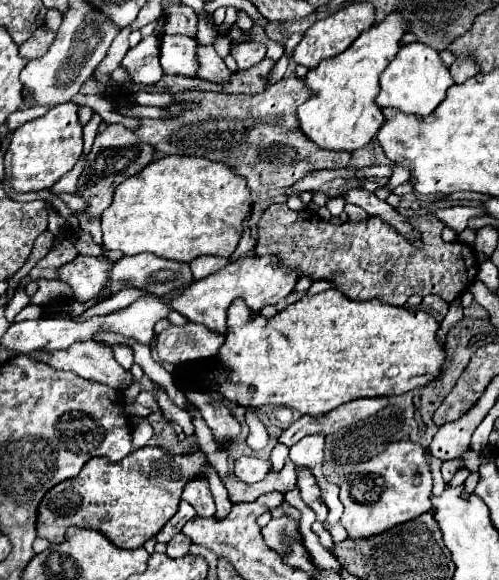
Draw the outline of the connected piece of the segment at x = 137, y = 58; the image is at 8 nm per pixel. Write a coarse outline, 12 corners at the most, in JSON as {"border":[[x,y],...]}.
{"border":[[165,20],[121,60],[137,84],[155,84]]}

